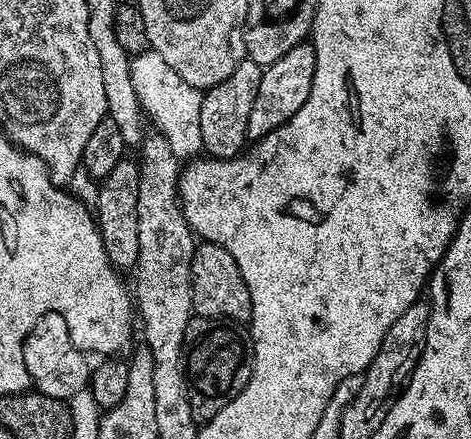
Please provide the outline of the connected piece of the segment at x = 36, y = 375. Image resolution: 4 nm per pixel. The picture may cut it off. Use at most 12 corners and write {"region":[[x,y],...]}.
{"region":[[45,313],[23,343],[32,388],[70,399],[91,361],[63,315]]}

